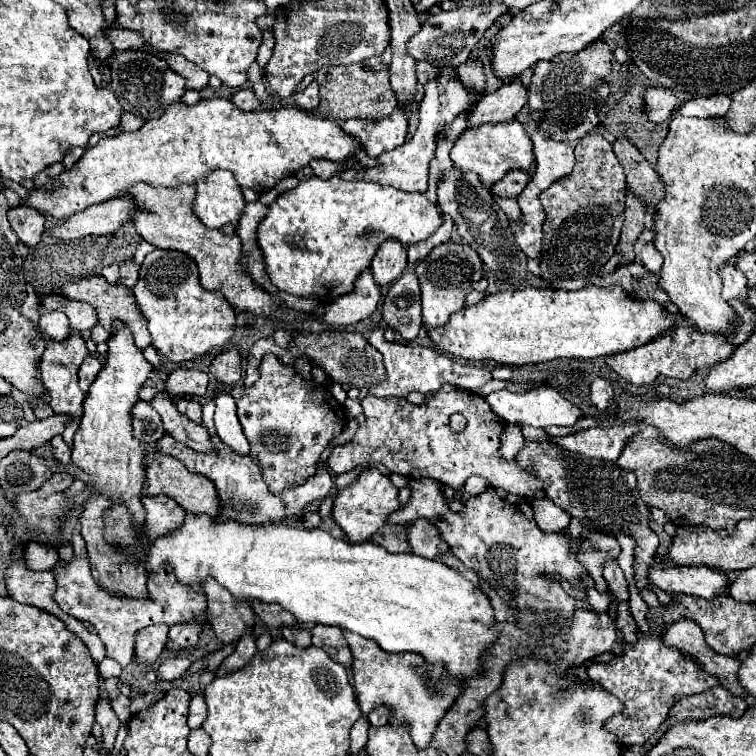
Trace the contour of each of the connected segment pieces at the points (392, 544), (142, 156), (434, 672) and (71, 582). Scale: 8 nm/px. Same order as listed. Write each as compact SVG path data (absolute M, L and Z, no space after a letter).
M385 524L381 530L377 530L371 538L371 542L383 546L389 552L411 552L409 540L405 540L405 532L409 532L409 526L405 524Z
M213 98L213 100L199 100L195 106L187 106L183 102L177 102L167 108L167 112L155 120L145 122L135 132L119 132L117 136L101 138L99 144L85 148L83 156L75 162L73 168L63 170L61 176L55 176L45 186L35 186L21 204L27 204L41 214L49 214L55 220L69 218L75 212L81 212L93 204L107 202L109 198L119 198L129 194L129 188L133 184L145 182L149 186L165 186L165 188L177 188L181 184L195 186L197 180L203 180L209 176L209 172L217 168L231 170L243 188L251 188L257 194L263 190L273 188L273 184L281 182L285 176L293 176L297 170L305 168L313 158L325 158L339 164L345 164L349 156L357 156L361 164L367 168L375 166L375 158L367 158L359 142L331 122L329 118L309 114L301 108L267 108L267 110L255 110L255 112L241 112L237 110L231 100L225 98Z
M353 632L343 634L349 638L349 648L353 652L353 680L361 712L369 714L385 706L391 712L389 726L409 728L413 744L417 744L417 748L427 748L441 716L453 706L453 698L461 694L461 684L465 680L449 674L441 662L427 662L421 654L387 654L373 640L365 640Z
M73 556L71 564L63 564L57 562L57 566L53 568L55 572L55 580L57 580L57 592L55 592L55 600L61 606L63 612L67 612L73 618L91 622L97 636L103 640L105 648L107 648L107 656L117 660L123 668L131 662L131 654L133 654L133 634L145 626L151 624L187 624L187 620L199 620L199 624L205 628L207 622L207 600L203 592L193 592L191 588L183 586L177 582L175 574L169 568L161 568L155 574L149 574L147 578L147 590L149 590L149 598L145 602L141 600L125 600L125 598L117 598L113 594L107 594L105 590L101 590L97 586L97 582L91 576L89 570L89 560L87 556Z

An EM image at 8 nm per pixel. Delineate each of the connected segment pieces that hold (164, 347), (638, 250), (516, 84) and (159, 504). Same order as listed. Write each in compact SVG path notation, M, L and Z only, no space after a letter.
M155 248L147 254L133 294L147 320L153 348L171 362L197 360L207 352L227 346L235 334L235 310L221 294L207 292L201 286L197 264L183 252Z
M645 228L639 234L639 240L635 242L635 254L637 260L653 274L659 274L661 270L661 252L653 248L653 228Z
M519 80L503 84L493 94L483 94L467 114L467 128L509 122L527 104L527 88Z
M163 494L153 496L153 498L143 498L143 506L147 510L145 532L151 538L157 538L181 526L183 516L185 516L185 510L181 510L169 496L163 496Z

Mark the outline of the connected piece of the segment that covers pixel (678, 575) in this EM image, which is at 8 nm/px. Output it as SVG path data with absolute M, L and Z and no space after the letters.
M675 566L675 568L649 568L649 586L661 588L673 594L691 594L701 598L713 598L727 594L727 576L707 566Z

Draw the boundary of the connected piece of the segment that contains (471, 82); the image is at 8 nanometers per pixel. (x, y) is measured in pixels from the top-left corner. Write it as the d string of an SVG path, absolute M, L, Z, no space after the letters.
M469 58L467 62L457 66L459 78L463 80L463 84L467 84L469 88L475 88L477 98L485 92L485 76L483 76L483 62L479 58Z

